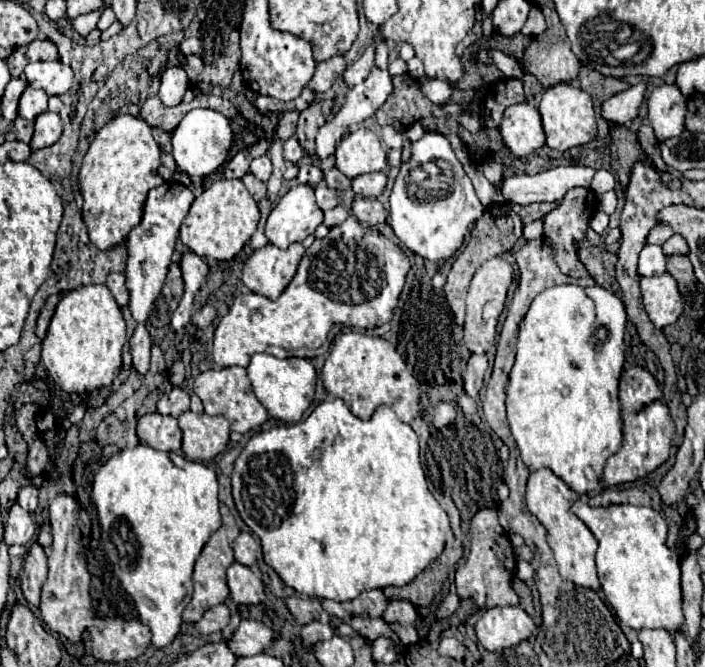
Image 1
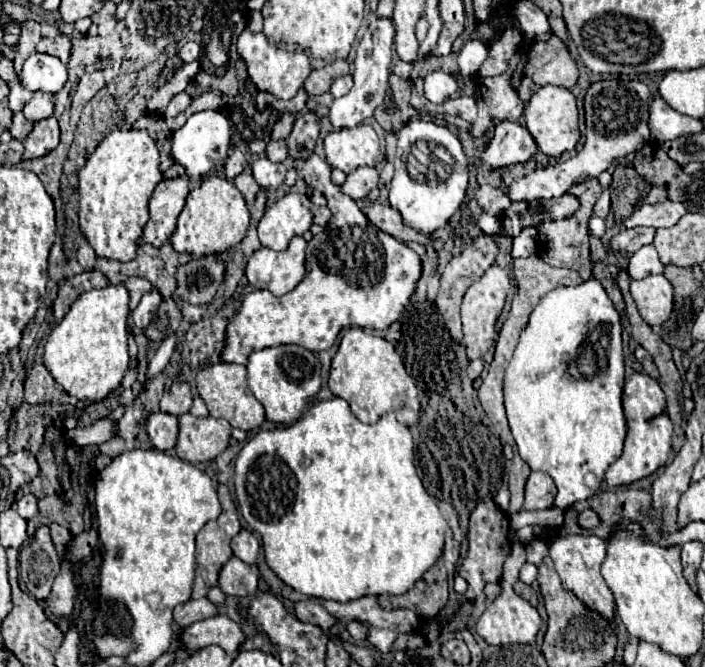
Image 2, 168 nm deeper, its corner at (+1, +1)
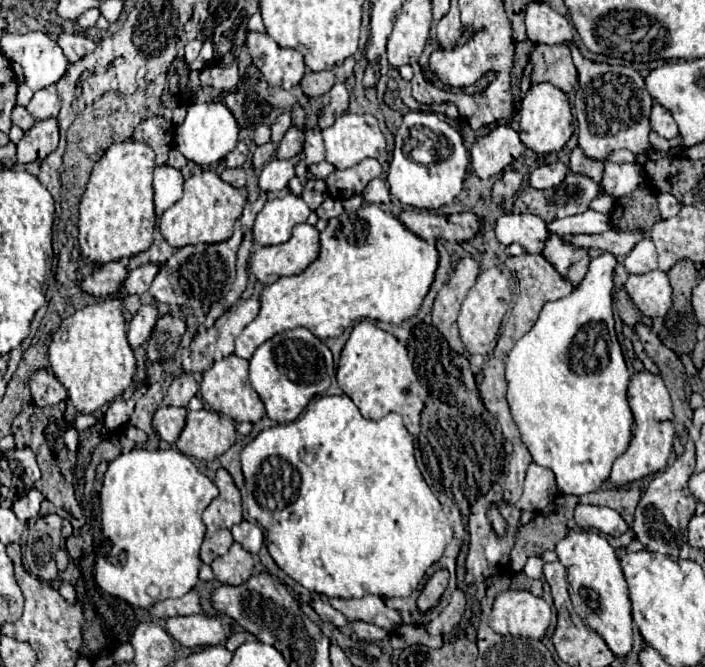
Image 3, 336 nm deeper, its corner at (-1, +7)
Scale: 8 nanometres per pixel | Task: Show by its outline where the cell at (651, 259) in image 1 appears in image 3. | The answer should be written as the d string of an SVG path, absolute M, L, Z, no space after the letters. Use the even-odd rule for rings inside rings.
M649 236L637 242L637 246L627 254L625 268L629 274L643 274L657 268L657 250Z

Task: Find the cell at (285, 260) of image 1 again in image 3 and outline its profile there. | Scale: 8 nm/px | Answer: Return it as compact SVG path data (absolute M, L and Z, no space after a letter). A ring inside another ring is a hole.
M297 224L293 236L285 244L257 246L251 254L249 270L263 284L271 284L283 276L297 276L319 254L319 230L311 224Z

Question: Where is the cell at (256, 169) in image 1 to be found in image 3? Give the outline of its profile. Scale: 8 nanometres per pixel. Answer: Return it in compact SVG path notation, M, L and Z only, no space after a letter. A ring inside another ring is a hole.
M273 158L261 170L259 188L263 192L279 192L289 184L289 180L293 176L295 176L293 160L277 160L277 158Z

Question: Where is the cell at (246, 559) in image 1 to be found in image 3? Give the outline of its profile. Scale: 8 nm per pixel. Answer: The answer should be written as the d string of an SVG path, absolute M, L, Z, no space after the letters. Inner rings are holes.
M243 520L241 524L233 526L231 532L233 532L233 540L237 544L241 544L247 552L253 552L253 554L259 552L261 544L263 544L263 532L257 524L251 524L251 522Z

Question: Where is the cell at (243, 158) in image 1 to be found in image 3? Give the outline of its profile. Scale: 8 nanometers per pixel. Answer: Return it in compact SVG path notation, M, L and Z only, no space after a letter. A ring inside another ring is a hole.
M239 142L239 144L235 146L235 150L227 154L225 164L227 164L227 168L239 168L239 166L245 166L247 158L249 158L249 150L247 150L245 142Z

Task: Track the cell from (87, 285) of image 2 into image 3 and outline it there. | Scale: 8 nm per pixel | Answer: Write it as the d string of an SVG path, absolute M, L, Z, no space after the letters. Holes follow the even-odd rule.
M121 260L107 262L107 264L97 266L89 276L85 276L79 286L89 296L107 296L119 290L125 276L127 276L127 260L125 264Z

